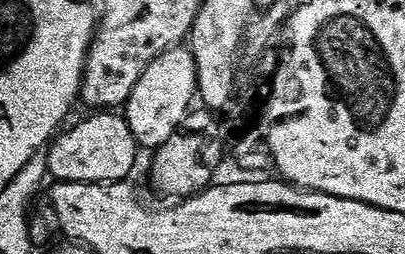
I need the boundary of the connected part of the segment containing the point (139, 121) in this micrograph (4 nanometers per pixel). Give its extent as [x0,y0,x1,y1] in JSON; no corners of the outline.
[125,49,198,148]

